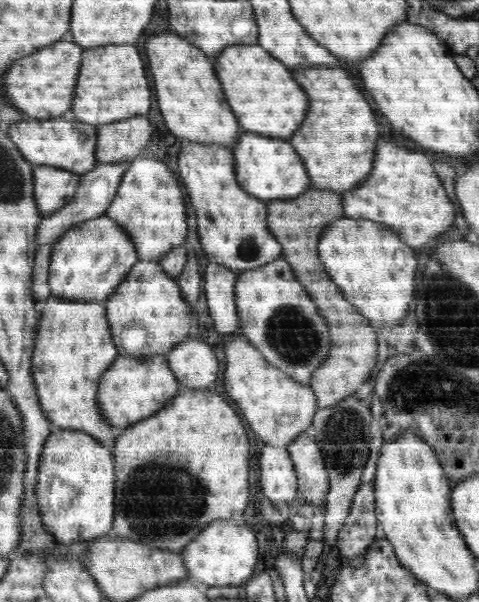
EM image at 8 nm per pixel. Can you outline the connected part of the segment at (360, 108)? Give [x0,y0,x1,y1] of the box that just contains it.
[290,68,380,192]

